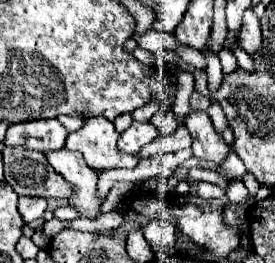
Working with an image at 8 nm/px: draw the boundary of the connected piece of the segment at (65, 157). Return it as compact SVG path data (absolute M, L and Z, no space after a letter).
M66 147L48 151L44 153L46 161L66 179L74 185L74 195L70 197L70 203L76 205L88 219L98 217L100 201L96 197L96 183L98 183L98 173L92 171L82 155L78 151L70 151Z

